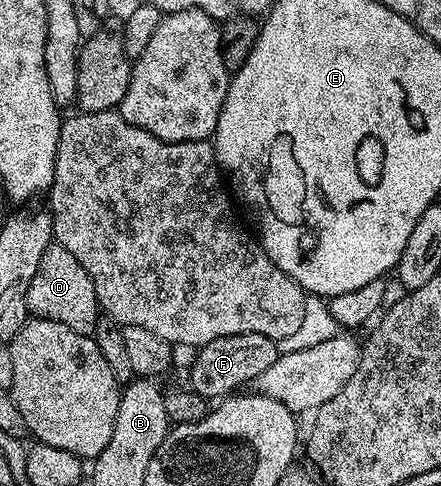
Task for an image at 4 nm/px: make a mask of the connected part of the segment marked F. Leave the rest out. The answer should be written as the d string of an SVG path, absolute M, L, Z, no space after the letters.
M237 333L229 337L217 337L194 352L195 360L189 363L191 369L190 390L208 401L219 401L238 392L242 383L250 384L273 361L279 359L281 352L276 340L261 333Z

